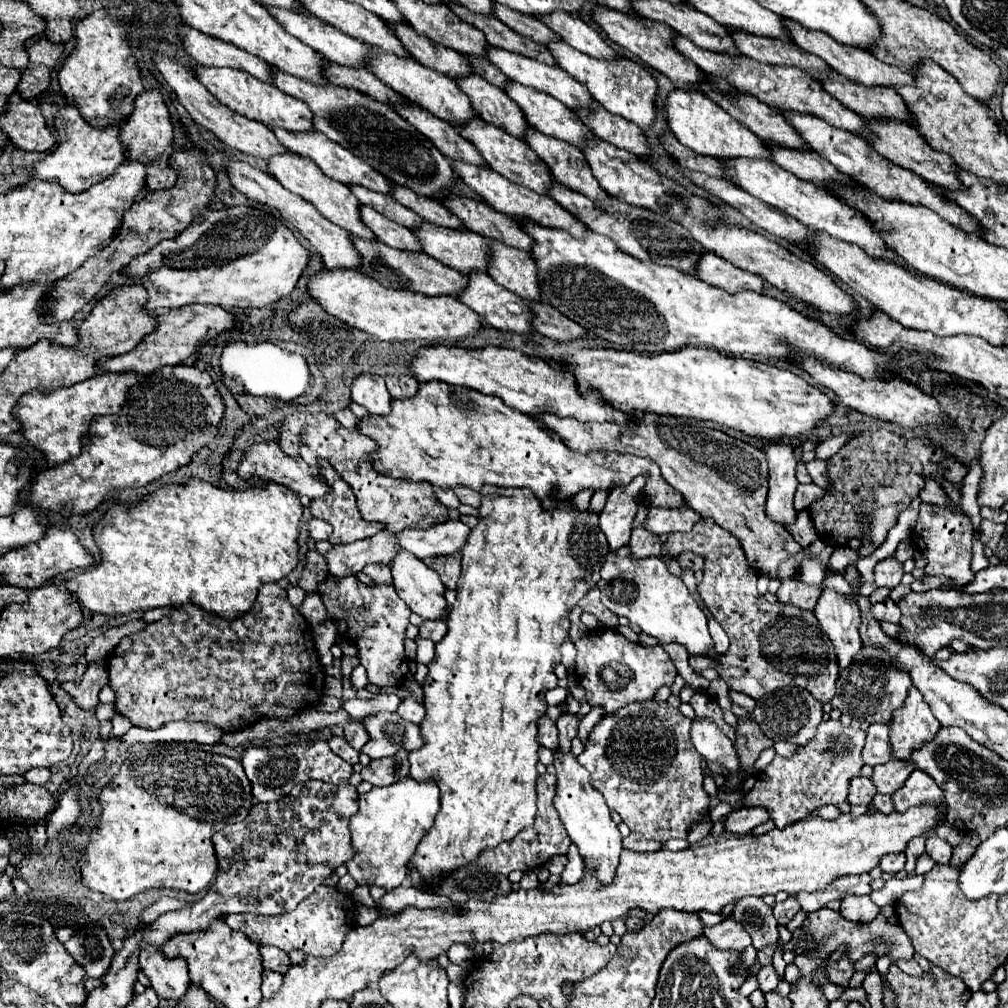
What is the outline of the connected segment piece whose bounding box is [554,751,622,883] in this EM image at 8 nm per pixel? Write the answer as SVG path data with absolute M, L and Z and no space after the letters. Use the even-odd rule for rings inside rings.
M556 751L558 759L554 759L556 767L556 795L554 807L564 823L568 837L580 849L586 869L598 871L598 879L608 883L614 877L614 869L618 867L618 857L622 851L622 835L616 823L610 819L610 809L604 801L604 795L590 785L590 773L576 761L572 753Z

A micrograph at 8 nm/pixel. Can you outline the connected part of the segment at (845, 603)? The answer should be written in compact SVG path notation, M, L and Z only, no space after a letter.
M826 589L820 595L814 611L818 615L822 631L826 631L836 649L840 669L848 667L850 659L854 659L854 655L862 647L862 639L858 633L858 625L862 623L858 603L836 593L834 589Z

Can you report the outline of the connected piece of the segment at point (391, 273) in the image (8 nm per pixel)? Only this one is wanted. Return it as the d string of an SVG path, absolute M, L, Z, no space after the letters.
M350 235L354 247L358 249L358 253L362 255L362 271L376 279L378 283L382 283L384 287L392 287L392 289L410 289L410 291L418 291L424 295L458 295L458 291L462 291L468 283L468 277L454 271L452 267L446 267L442 263L438 263L434 257L420 253L420 251L402 251L402 249L394 249L388 247L382 241L368 241L368 239L358 239L354 235Z

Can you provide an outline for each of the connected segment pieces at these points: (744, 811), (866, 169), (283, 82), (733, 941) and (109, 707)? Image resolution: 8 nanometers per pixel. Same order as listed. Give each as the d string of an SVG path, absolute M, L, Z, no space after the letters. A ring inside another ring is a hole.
M742 807L734 813L730 813L728 817L724 817L726 821L726 831L734 833L734 835L748 835L752 833L752 829L760 823L766 823L768 811L764 807Z
M784 111L782 115L784 115L786 123L790 123L798 131L798 135L804 139L808 149L816 151L818 155L822 155L824 159L834 163L834 167L838 167L838 171L852 177L860 185L866 185L868 189L876 191L884 199L900 199L900 201L906 201L906 203L924 205L924 207L936 211L942 219L946 219L954 227L962 227L964 231L970 231L970 233L976 233L978 237L982 237L978 225L974 223L974 219L970 219L970 215L966 215L966 211L962 211L956 203L950 203L950 201L942 199L942 195L934 193L930 183L926 183L916 173L908 171L908 169L902 169L902 167L890 163L888 159L882 159L860 135L854 135L854 133L844 131L844 129L836 129L836 127L828 125L826 121L814 117L814 115L802 115L802 113L796 113L796 111Z
M276 67L272 81L278 89L304 101L310 107L312 123L318 131L352 151L356 157L360 157L384 177L404 187L410 187L418 195L426 197L434 197L438 191L446 189L452 183L452 161L444 157L418 129L414 129L400 115L396 115L390 105L378 103L354 89L334 87L332 83L310 83L306 79L298 79L294 75L278 71Z
M726 919L714 927L706 927L704 937L708 937L710 943L714 943L714 947L718 949L744 951L748 945L752 945L752 939L744 925L734 919Z
M100 703L96 707L96 717L98 721L110 721L116 715L116 707L112 703Z

